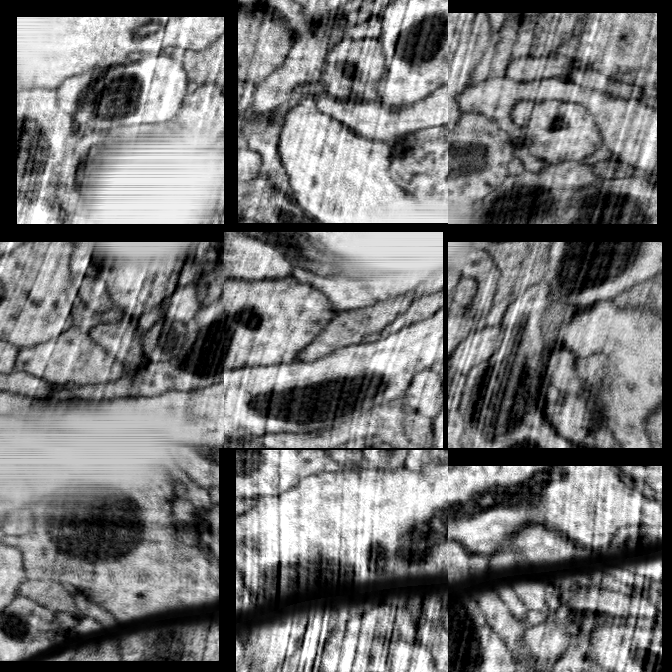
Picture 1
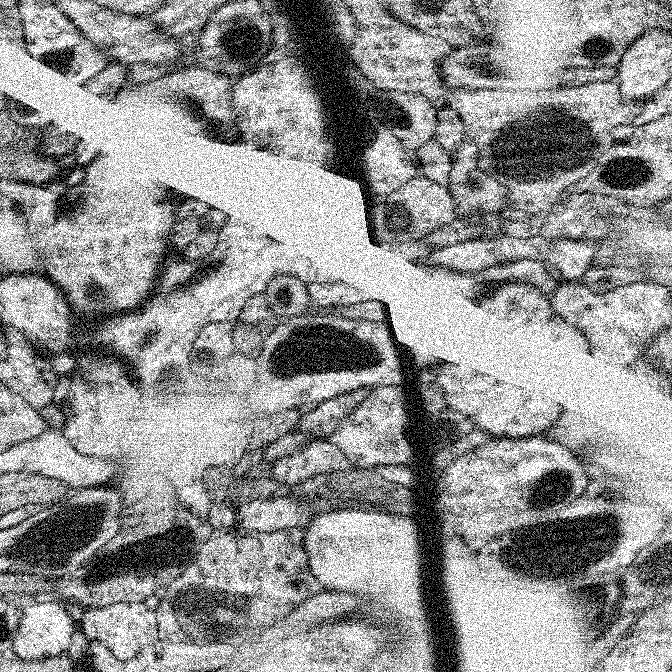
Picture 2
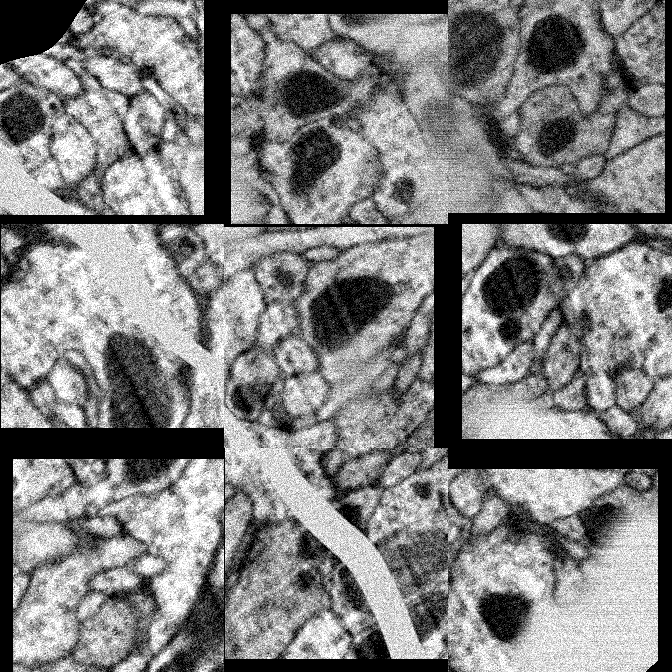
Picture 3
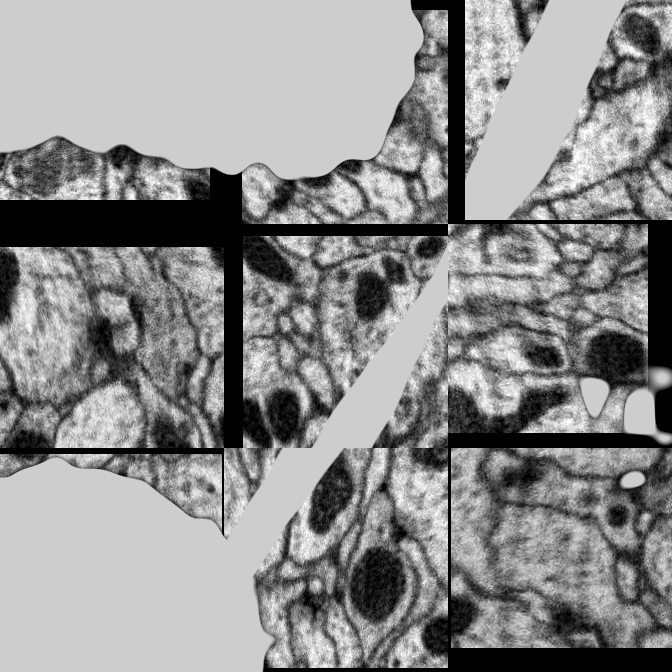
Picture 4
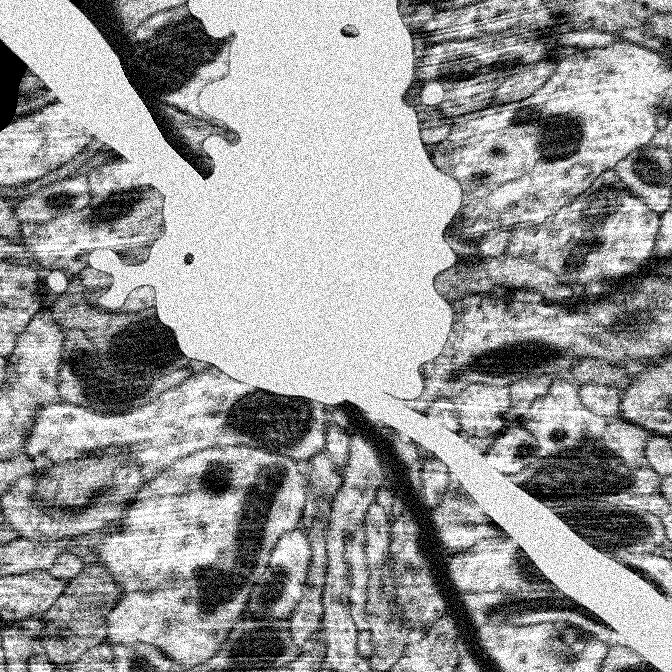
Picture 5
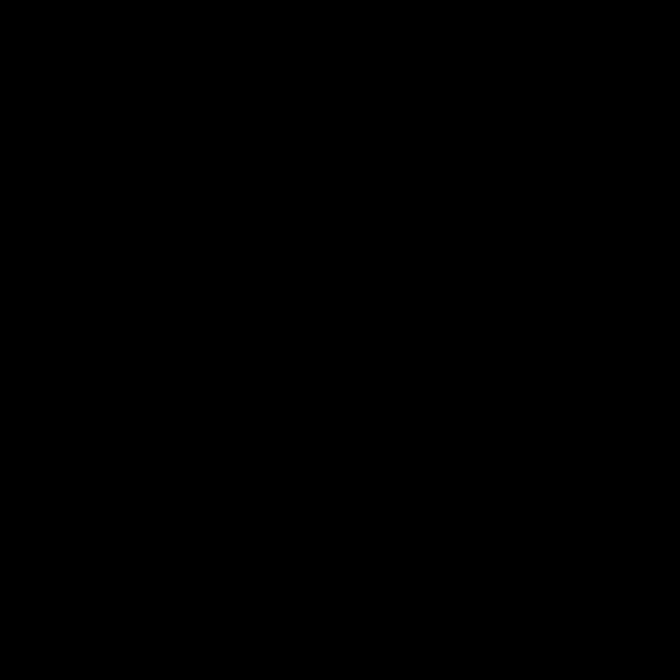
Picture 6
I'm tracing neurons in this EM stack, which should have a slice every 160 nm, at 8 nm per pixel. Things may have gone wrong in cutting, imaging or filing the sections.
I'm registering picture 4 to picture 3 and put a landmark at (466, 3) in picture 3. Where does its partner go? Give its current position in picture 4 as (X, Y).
(575, 558)

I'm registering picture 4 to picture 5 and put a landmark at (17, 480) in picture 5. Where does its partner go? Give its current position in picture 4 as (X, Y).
(570, 609)

